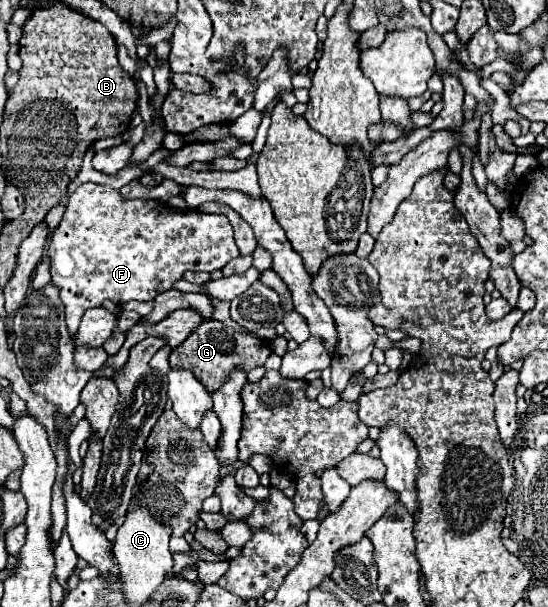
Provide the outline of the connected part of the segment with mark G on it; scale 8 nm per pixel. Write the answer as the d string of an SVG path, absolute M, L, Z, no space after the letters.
M207 319L201 323L201 327L197 327L197 331L193 331L193 335L189 335L189 339L171 351L169 363L177 369L191 369L205 389L213 393L221 387L221 383L225 383L225 379L229 379L229 371L233 371L233 367L245 367L245 371L251 371L253 367L261 367L269 355L271 347L267 341L233 331L219 321Z

